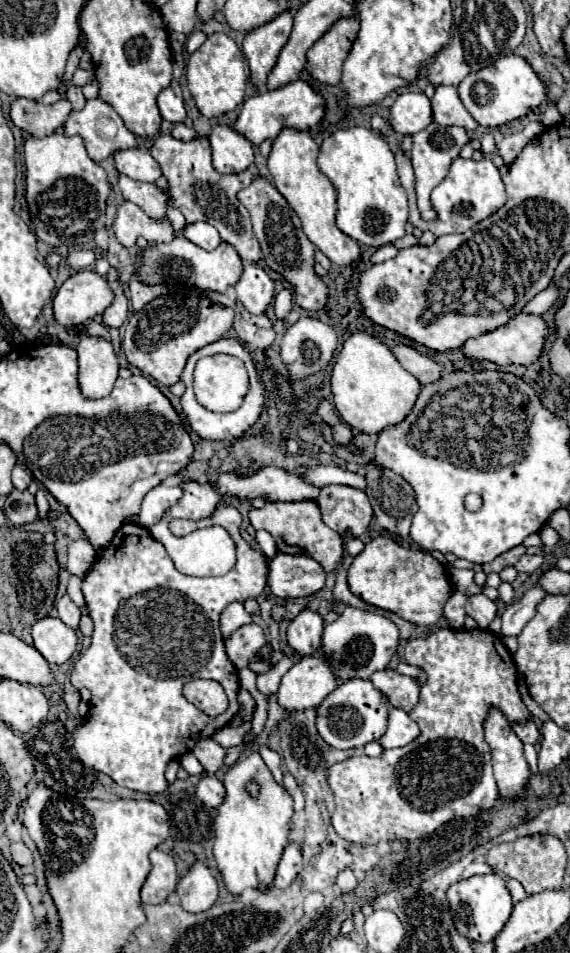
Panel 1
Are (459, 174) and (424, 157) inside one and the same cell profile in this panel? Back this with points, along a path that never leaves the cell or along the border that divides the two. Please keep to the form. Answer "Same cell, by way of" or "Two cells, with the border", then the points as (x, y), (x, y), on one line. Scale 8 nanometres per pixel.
Two cells, with the border (430, 221), (437, 219), (437, 211), (433, 210), (430, 199), (432, 191), (436, 185), (444, 181), (445, 176), (448, 176), (452, 161), (460, 156)

